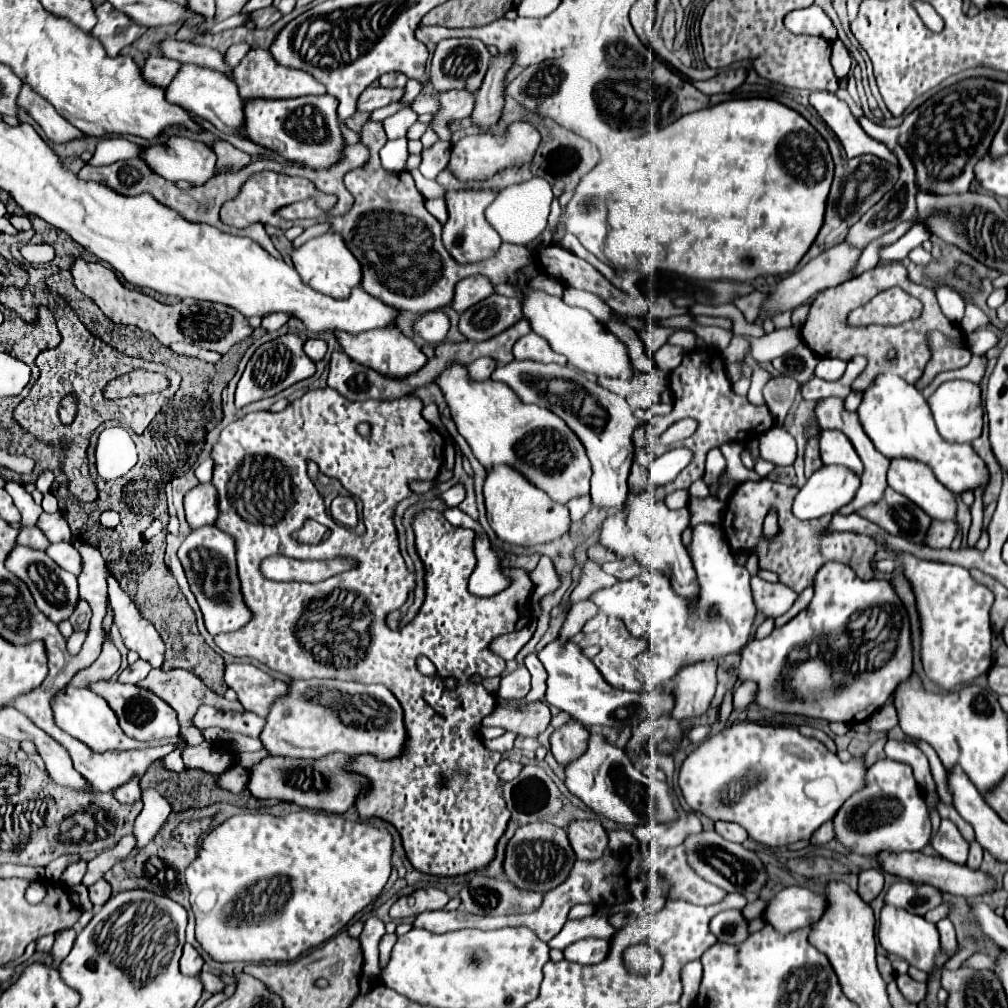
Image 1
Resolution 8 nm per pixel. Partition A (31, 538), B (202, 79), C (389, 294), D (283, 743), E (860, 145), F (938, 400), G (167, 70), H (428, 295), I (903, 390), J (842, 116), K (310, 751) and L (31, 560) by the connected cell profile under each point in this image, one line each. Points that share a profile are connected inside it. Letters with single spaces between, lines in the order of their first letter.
A
B
C H
D K
E J
F
G
I
L

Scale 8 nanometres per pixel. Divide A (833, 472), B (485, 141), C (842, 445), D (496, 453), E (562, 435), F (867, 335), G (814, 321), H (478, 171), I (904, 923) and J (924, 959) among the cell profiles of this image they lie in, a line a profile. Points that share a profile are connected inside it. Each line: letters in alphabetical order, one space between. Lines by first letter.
A
B H
C
D E
F G
I J

